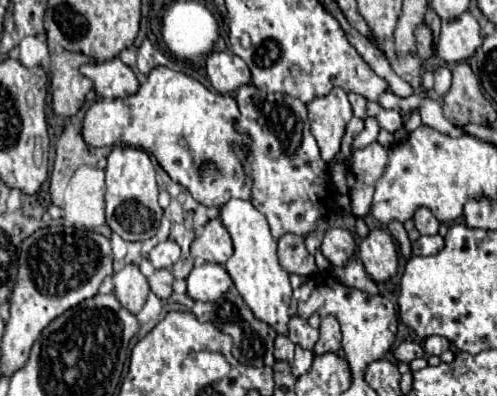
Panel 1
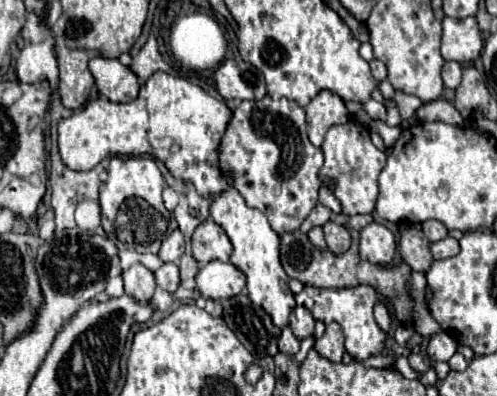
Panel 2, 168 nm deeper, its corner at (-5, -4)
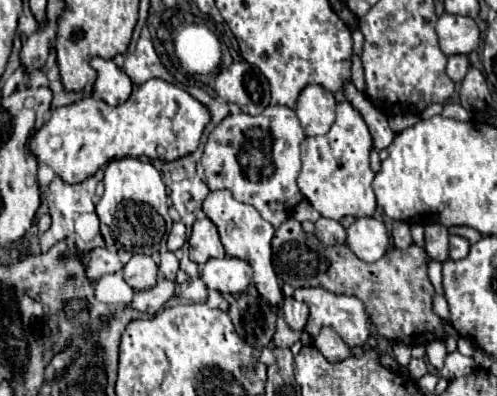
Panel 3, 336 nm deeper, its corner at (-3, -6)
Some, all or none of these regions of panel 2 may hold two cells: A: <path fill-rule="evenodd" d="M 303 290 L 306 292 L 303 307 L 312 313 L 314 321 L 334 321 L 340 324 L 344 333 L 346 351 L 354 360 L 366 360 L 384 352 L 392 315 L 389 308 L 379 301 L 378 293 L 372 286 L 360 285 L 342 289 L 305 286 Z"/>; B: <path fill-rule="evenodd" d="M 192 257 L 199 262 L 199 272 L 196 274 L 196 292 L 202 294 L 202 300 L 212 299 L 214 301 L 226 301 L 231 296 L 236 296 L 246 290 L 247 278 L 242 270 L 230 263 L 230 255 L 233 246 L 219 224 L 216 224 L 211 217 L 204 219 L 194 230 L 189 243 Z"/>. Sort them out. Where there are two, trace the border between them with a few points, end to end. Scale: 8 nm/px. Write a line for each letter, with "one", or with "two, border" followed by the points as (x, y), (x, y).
A: two, border (379, 301), (374, 306), (373, 317), (377, 325), (386, 333)
B: two, border (228, 261), (212, 259), (200, 266)

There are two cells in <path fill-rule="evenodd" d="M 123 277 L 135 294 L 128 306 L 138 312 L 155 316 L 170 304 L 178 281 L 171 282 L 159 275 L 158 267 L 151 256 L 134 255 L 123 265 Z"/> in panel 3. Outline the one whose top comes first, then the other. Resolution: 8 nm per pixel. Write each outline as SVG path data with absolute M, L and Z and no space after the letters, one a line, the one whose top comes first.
M134 255L123 265L123 277L135 292L150 290L157 283L159 271L151 256Z
M159 275L156 285L150 288L150 290L135 292L128 306L138 312L145 312L150 316L155 316L158 311L161 311L163 307L172 302L168 302L168 300L174 296L174 290L176 290L178 285L178 281L171 282Z

